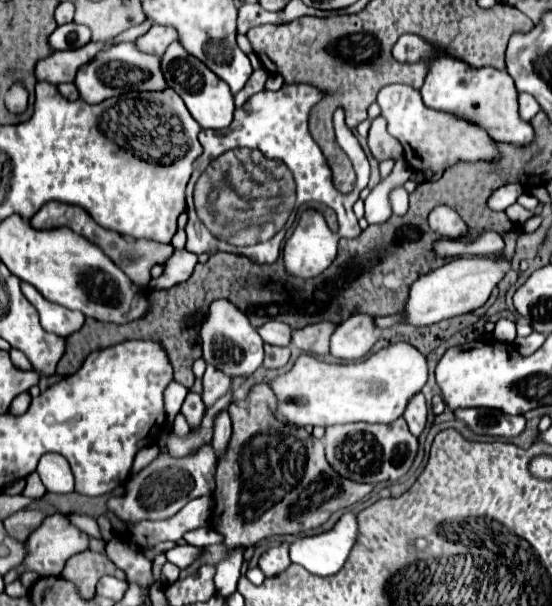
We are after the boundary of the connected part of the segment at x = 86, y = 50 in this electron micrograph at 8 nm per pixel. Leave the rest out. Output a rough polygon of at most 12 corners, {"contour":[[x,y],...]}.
{"contour":[[106,43],[54,51],[34,67],[36,81],[72,83]]}

